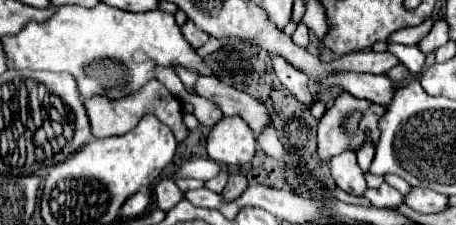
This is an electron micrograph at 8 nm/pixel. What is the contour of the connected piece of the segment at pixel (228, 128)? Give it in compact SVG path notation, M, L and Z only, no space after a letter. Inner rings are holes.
M224 117L212 127L206 149L216 163L244 165L250 163L256 153L256 139L244 119Z

